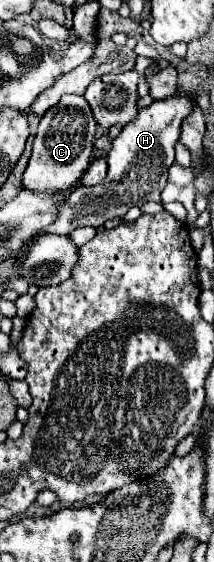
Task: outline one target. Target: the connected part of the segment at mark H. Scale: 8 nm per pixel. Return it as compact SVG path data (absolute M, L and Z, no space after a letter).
M186 94L156 100L148 108L142 108L138 118L130 122L112 140L108 152L108 174L98 186L80 186L68 194L62 208L58 208L58 220L40 234L68 235L80 226L100 228L106 220L124 216L130 206L142 206L144 202L162 202L160 192L166 186L168 168L174 162L174 144L180 138L180 124L188 116L192 102Z

